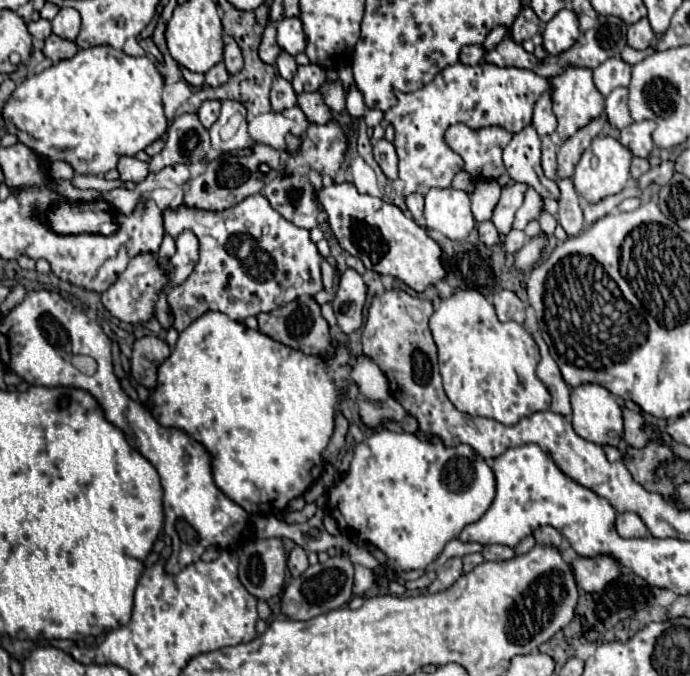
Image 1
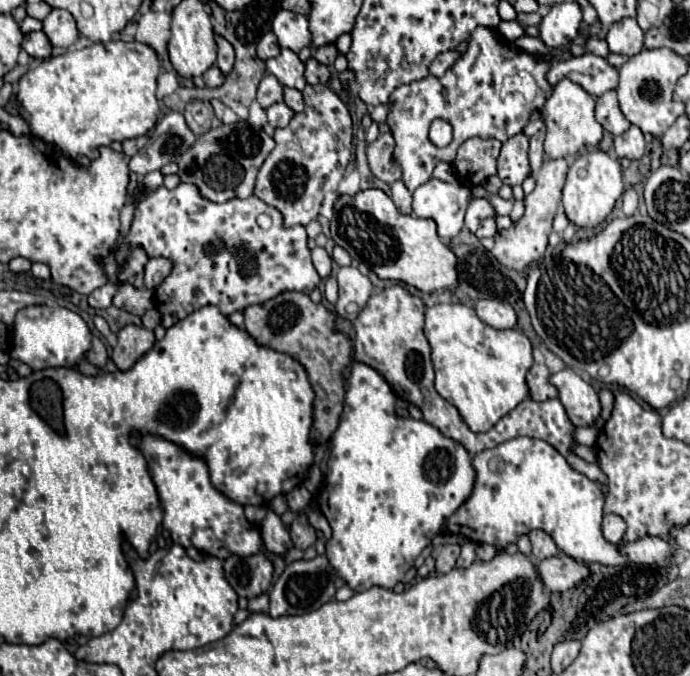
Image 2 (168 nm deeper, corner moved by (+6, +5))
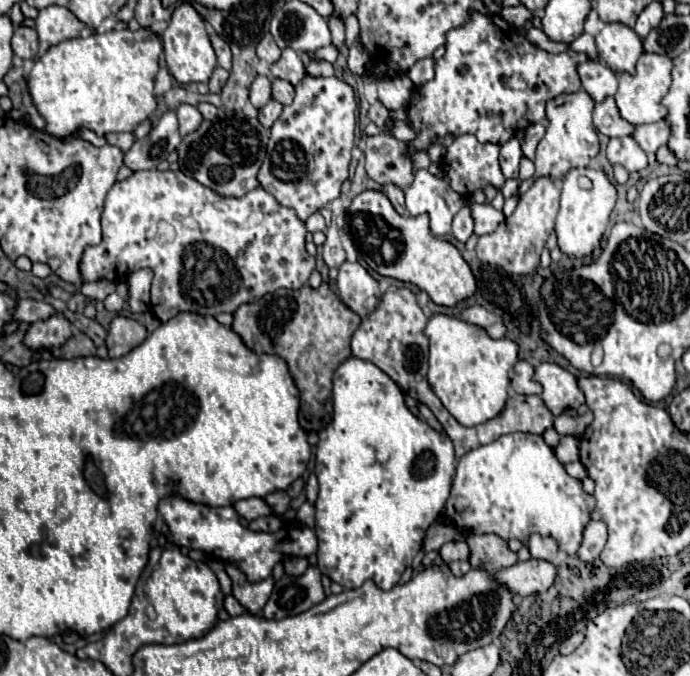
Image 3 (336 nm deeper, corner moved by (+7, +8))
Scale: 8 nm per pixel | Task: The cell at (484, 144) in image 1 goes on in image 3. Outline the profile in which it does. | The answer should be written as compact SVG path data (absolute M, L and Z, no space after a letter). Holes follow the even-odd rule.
M464 134L458 136L448 148L446 148L446 156L440 162L440 168L444 172L444 178L448 180L450 188L454 192L458 192L460 196L468 198L472 196L476 190L484 190L486 186L494 186L496 190L500 190L504 186L504 176L500 172L498 166L498 146L496 144L480 144L474 136Z

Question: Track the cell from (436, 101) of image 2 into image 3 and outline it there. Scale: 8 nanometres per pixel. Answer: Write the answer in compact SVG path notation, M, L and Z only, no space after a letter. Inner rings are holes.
M470 12L464 26L448 32L446 52L434 66L434 80L414 88L408 108L410 124L418 132L418 138L412 142L414 150L410 150L414 170L420 166L428 168L430 162L424 148L434 136L474 134L480 142L504 144L516 132L514 118L524 114L524 124L530 124L528 118L532 122L542 122L546 120L548 100L580 90L576 66L584 60L592 60L590 56L578 52L550 54L534 48L514 26L508 30L496 24L508 22L500 16ZM514 74L526 82L526 90L506 89L510 76Z

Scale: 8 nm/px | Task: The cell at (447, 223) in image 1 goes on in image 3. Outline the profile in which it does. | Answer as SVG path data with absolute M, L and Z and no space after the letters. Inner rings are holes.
M416 170L414 182L404 194L406 210L412 216L430 216L430 232L434 236L448 234L452 218L464 206L464 198L460 198L454 190L448 190L448 182L432 176L428 170Z

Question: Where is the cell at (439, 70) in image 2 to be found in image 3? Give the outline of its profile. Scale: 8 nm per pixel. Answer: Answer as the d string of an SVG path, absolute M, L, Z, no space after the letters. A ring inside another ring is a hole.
M422 58L420 62L416 62L416 64L408 70L408 78L410 78L416 86L432 80L432 78L434 78L434 60L432 60L432 58Z

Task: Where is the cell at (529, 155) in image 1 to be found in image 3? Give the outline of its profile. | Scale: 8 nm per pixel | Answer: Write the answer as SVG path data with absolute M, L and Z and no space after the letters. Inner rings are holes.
M510 138L506 144L500 146L500 168L504 178L518 178L518 162L522 158L518 138Z

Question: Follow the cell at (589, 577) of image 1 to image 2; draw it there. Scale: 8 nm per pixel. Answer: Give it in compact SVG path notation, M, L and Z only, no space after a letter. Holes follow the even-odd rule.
M563 553L541 561L537 565L537 571L545 581L545 589L561 591L561 593L577 587L581 581L585 581L591 575L591 569L585 563L579 563Z

